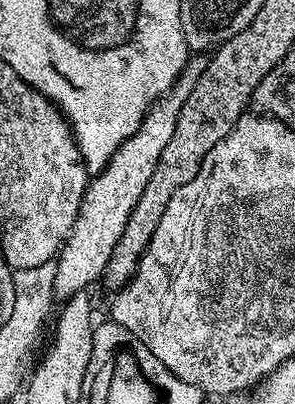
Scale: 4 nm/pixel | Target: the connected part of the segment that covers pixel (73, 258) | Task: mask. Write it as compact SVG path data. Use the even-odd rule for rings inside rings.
M196 55L189 58L175 84L166 94L152 103L151 109L144 115L134 134L119 146L103 170L89 180L84 190L82 205L79 206L78 217L54 261L56 265L54 293L57 298L67 299L76 292L89 290L92 283L101 280L104 269L109 263L110 253L121 237L126 221L129 220L139 197L142 197L147 182L153 177L158 159L163 149L166 149L167 142L173 137L174 129L177 128L182 105L186 103L186 98L197 84L205 65L203 56Z

